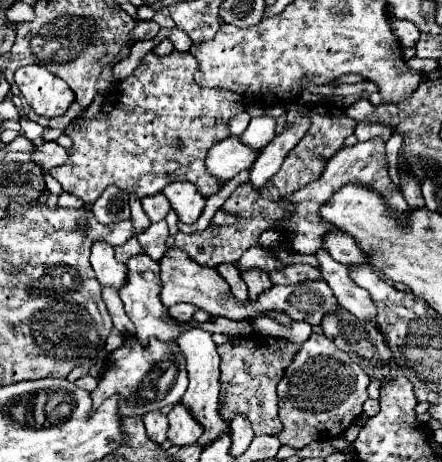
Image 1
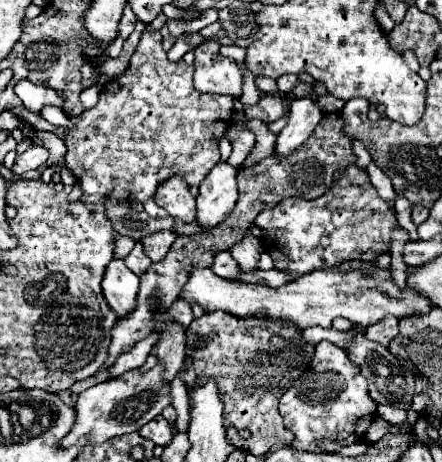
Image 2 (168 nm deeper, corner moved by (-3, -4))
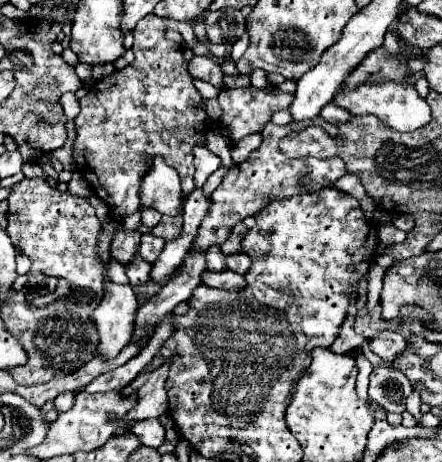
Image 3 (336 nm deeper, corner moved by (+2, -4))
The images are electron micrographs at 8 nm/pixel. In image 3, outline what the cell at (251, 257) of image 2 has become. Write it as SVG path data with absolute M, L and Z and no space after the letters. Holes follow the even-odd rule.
M237 223L237 225L233 227L233 233L229 235L229 239L221 245L223 253L225 253L225 255L239 253L239 251L241 251L241 241L243 241L243 235L245 235L245 227L243 227L243 223ZM237 249L239 249L239 251L237 251Z

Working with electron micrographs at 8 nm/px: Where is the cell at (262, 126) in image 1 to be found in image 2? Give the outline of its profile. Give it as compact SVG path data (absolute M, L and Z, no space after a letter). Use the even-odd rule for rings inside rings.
M228 129L226 133L232 139L232 155L228 157L228 163L232 163L234 167L240 167L244 163L244 159L248 157L248 153L252 151L254 143L256 143L256 135L248 129L238 131L238 129Z

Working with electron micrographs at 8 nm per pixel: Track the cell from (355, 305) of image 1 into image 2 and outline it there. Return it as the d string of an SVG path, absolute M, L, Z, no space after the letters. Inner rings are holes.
M392 315L384 317L376 325L366 327L366 337L370 337L372 341L376 341L380 345L388 345L396 335L398 335L398 319Z

